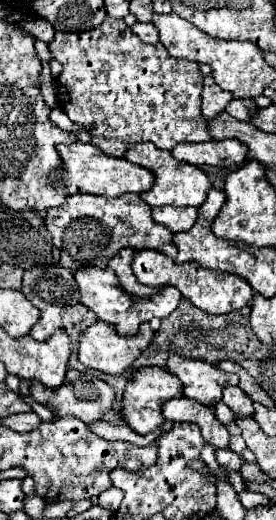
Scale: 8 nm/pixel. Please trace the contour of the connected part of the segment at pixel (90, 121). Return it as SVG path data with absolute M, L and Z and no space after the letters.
M106 18L102 26L90 32L56 32L50 50L62 64L62 72L56 78L62 110L70 120L82 124L92 134L92 144L100 146L108 156L122 158L126 150L138 142L154 142L162 150L172 150L180 142L212 140L208 120L200 112L200 92L204 80L200 64L168 56L160 42L142 42L122 18Z

